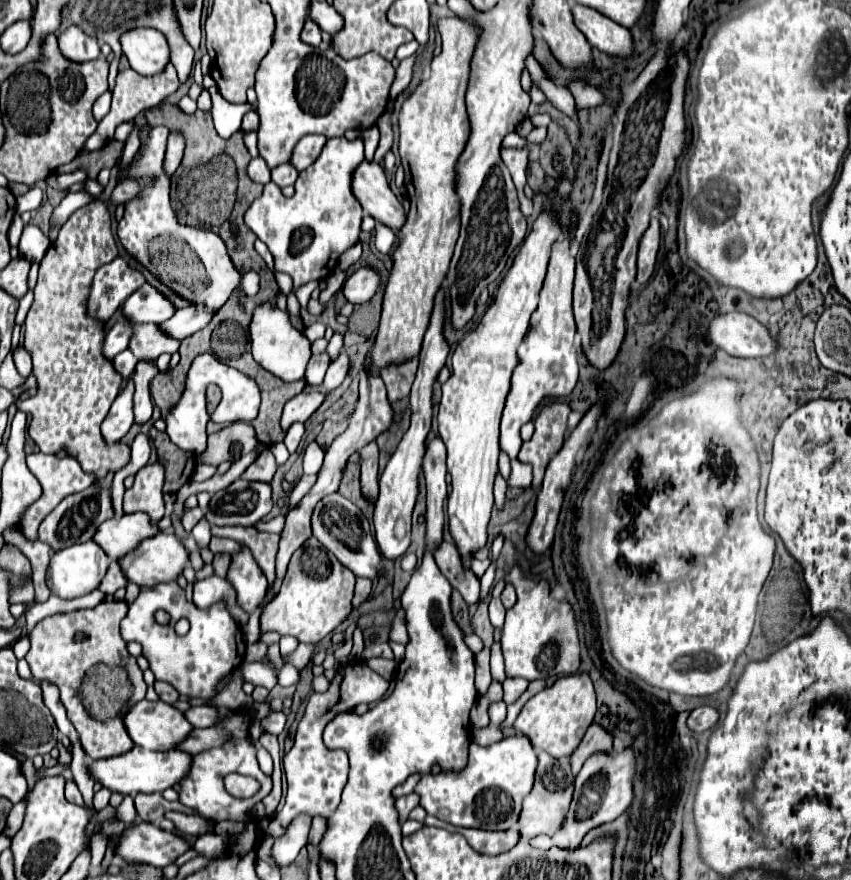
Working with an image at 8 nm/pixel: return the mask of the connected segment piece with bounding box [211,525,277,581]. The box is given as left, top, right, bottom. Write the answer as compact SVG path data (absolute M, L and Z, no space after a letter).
M211 527L213 535L219 537L231 537L237 539L241 543L245 543L257 565L263 569L263 575L271 581L273 573L275 573L275 551L277 551L277 543L275 543L275 533L261 533L255 527Z

